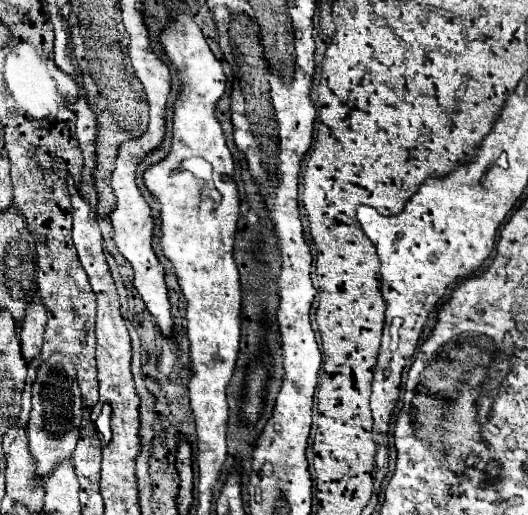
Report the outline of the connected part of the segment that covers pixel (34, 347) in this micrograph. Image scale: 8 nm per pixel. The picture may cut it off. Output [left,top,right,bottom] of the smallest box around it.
[20,300,46,362]

